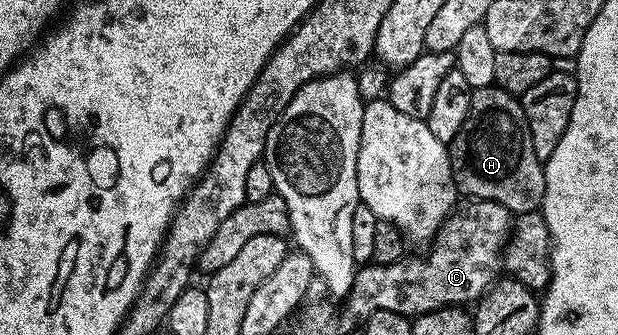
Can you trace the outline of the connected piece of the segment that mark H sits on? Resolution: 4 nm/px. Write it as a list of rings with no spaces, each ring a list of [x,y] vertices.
[[[475,87],[470,93],[468,117],[448,144],[450,168],[455,188],[470,199],[487,199],[504,205],[511,213],[537,211],[541,208],[542,198],[546,192],[546,173],[543,160],[536,157],[532,149],[532,133],[528,133],[528,121],[524,117],[521,102],[499,87]]]

